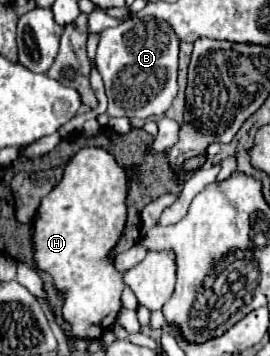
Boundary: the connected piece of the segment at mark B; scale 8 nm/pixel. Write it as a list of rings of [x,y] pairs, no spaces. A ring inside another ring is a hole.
[[[133,18],[117,28],[105,30],[97,46],[95,66],[105,82],[109,108],[97,120],[105,124],[109,116],[149,118],[165,114],[179,90],[177,54],[179,38],[165,20]]]

